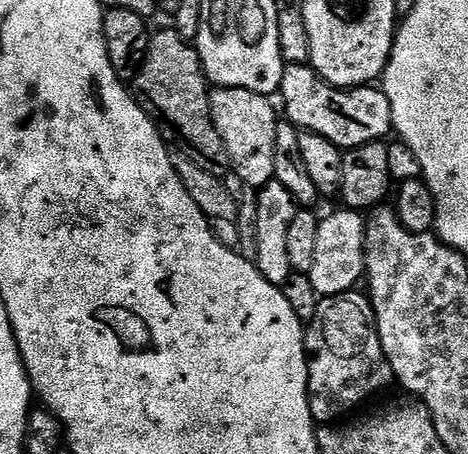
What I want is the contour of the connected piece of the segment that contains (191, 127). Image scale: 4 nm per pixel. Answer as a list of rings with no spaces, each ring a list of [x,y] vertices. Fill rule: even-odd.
[[[175,27],[153,31],[142,63],[134,73],[130,88],[141,110],[153,120],[164,143],[180,152],[206,174],[225,177],[232,172],[230,154],[218,138],[214,118],[210,114],[210,81],[204,74],[200,52],[183,40]]]

